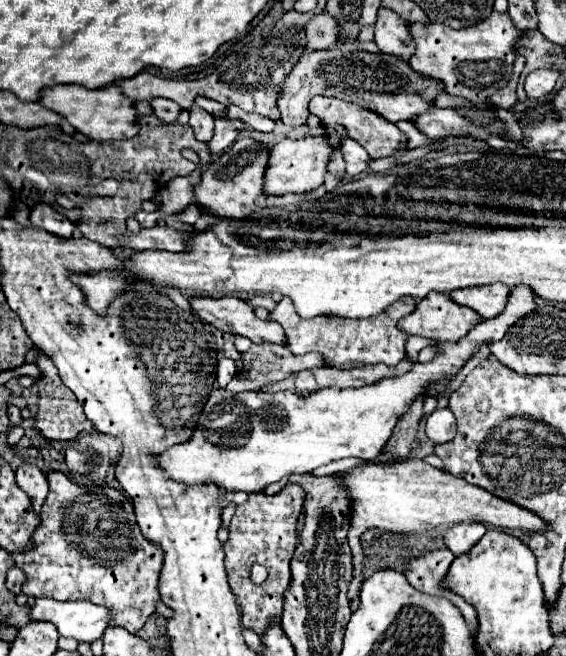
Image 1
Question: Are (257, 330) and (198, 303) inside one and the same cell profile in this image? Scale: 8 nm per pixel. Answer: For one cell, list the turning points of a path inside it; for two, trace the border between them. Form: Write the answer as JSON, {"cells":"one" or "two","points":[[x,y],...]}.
{"cells":"one","points":[[255,325],[222,314]]}

